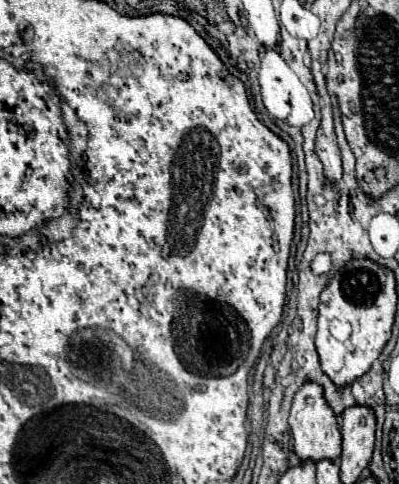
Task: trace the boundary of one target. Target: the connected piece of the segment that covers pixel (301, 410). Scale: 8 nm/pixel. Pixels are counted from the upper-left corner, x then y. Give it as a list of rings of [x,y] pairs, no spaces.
[[[309,382],[309,384],[305,384],[305,388],[301,388],[295,394],[295,400],[291,406],[291,416],[289,416],[289,428],[293,434],[293,450],[299,460],[335,462],[341,456],[341,432],[337,426],[337,418],[335,418],[333,410],[325,404],[319,384]]]

